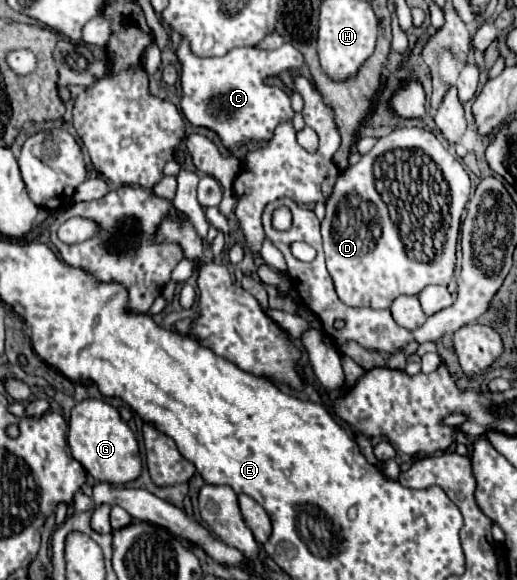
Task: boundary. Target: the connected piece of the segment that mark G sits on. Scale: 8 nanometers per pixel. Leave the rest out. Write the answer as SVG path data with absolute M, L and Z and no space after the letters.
M86 399L72 409L72 417L68 423L68 447L76 461L84 465L90 477L98 483L112 483L112 485L126 485L140 477L142 473L142 459L140 449L134 433L130 427L120 419L116 407L100 401L100 399Z

